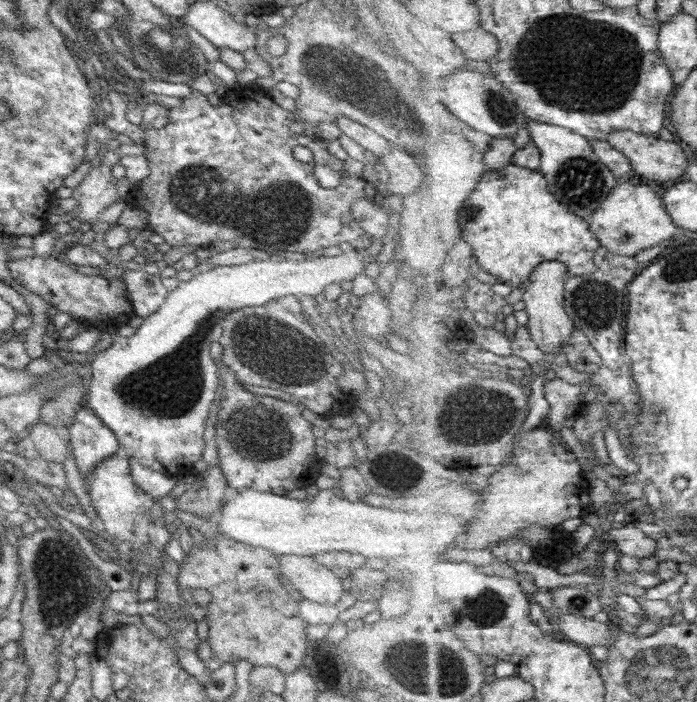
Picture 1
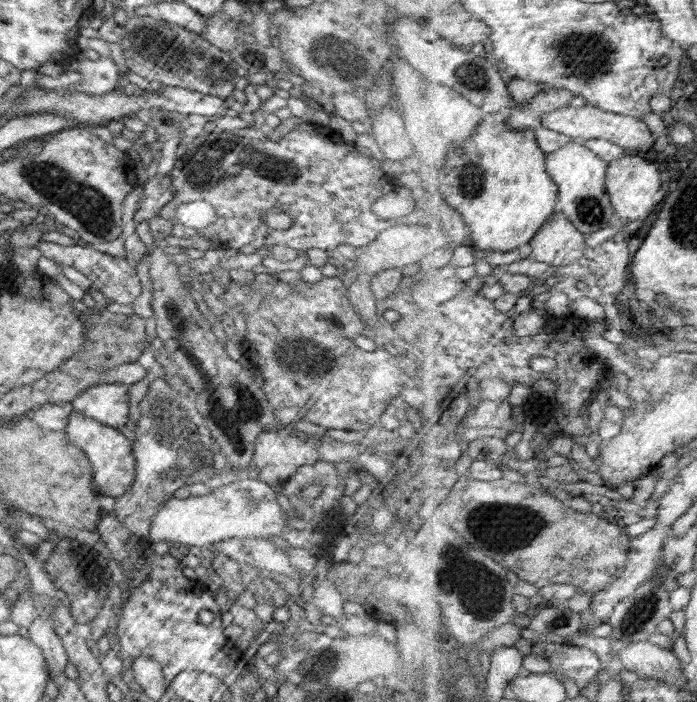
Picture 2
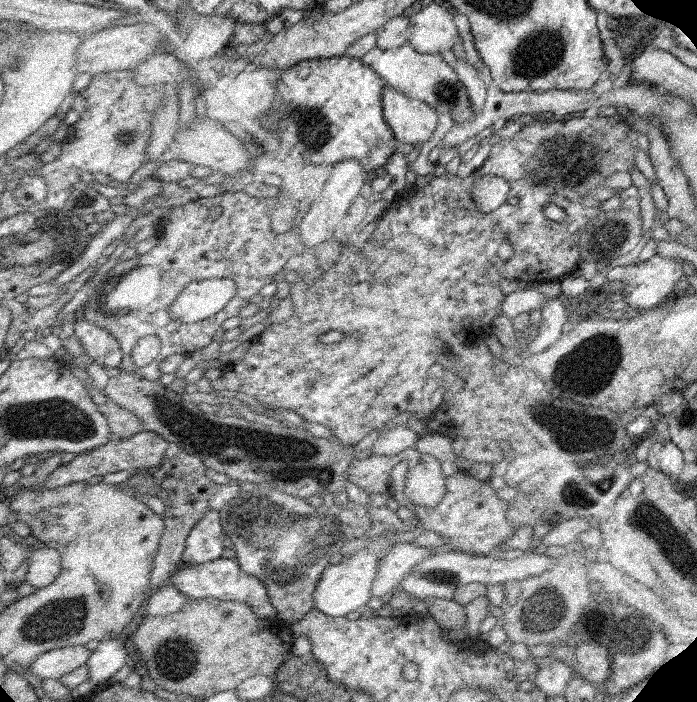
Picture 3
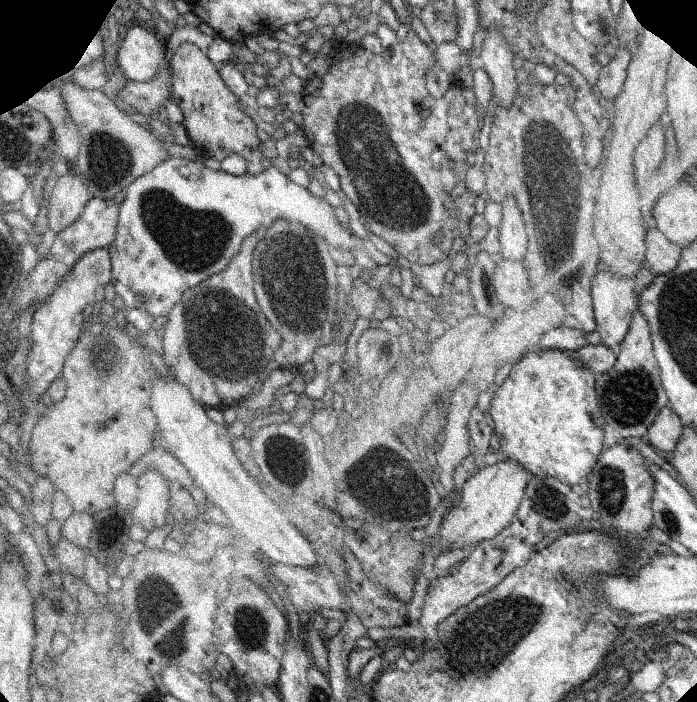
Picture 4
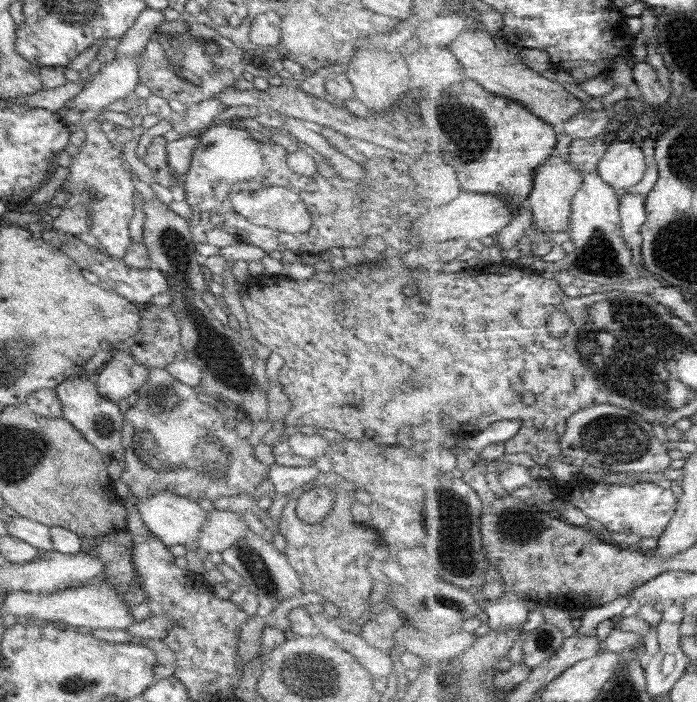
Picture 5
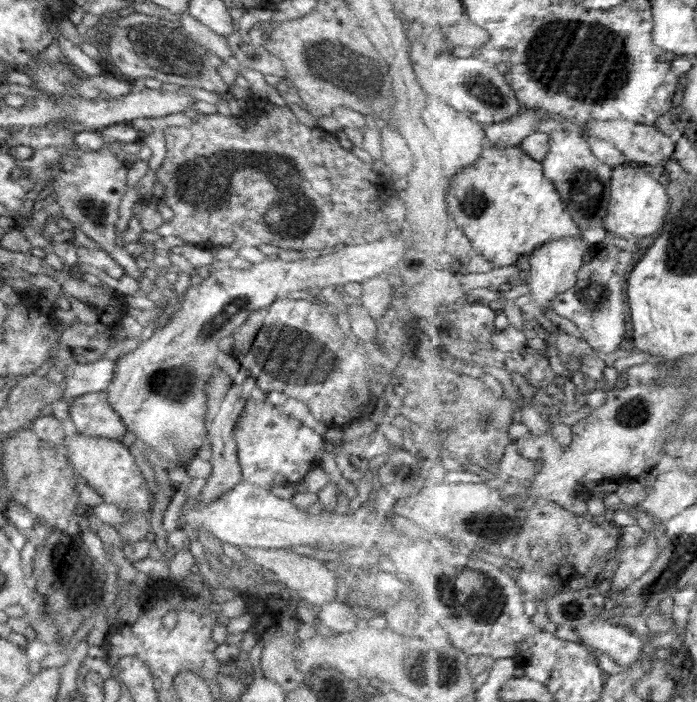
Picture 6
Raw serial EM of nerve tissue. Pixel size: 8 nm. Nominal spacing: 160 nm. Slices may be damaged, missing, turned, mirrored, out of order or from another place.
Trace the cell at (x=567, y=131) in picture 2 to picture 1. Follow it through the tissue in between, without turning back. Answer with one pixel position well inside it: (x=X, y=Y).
(x=660, y=161)

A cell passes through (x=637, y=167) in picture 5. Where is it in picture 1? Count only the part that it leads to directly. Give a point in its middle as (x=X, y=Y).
(x=634, y=217)

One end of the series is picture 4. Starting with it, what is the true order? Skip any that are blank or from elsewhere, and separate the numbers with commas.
4, 1, 6, 2, 3, 5

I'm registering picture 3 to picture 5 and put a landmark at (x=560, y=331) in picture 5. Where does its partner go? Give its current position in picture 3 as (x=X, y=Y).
(x=490, y=192)

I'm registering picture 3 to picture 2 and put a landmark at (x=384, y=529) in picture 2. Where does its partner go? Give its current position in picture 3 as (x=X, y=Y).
(x=496, y=457)

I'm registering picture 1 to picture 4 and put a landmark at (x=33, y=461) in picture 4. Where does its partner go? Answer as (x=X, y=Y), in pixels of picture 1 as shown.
(x=220, y=659)

